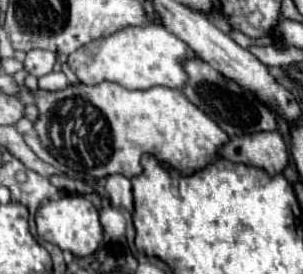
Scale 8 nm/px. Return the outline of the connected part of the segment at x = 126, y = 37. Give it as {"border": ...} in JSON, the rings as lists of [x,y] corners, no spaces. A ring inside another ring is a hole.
{"border":[[[144,23],[138,27],[124,27],[112,35],[92,39],[82,45],[78,51],[68,55],[68,67],[76,77],[86,85],[98,85],[102,81],[114,81],[126,89],[150,89],[164,85],[170,89],[184,87],[184,69],[182,61],[186,57],[196,57],[188,45],[168,33],[162,25]]]}

